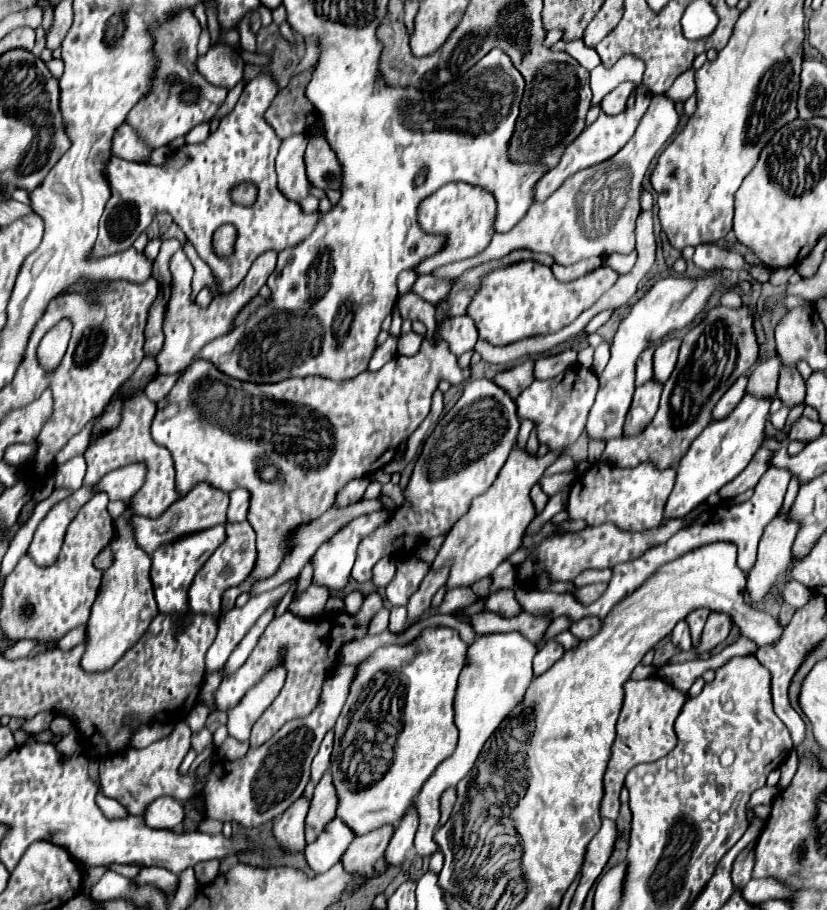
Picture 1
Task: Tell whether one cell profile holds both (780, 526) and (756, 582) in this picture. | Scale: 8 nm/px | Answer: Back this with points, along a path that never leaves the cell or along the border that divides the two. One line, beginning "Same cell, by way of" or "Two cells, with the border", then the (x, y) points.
Same cell, by way of (768, 554)

